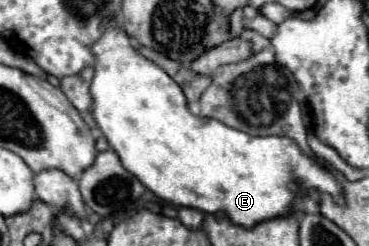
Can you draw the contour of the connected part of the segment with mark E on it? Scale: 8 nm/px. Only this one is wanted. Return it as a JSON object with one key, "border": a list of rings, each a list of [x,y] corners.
{"border":[[[113,20],[103,22],[103,26],[101,26],[101,36],[99,36],[99,40],[91,46],[91,52],[93,52],[93,56],[95,56],[95,76],[93,76],[91,88],[89,88],[89,90],[91,90],[91,98],[93,98],[93,104],[91,104],[93,118],[95,118],[97,126],[101,128],[103,136],[107,138],[109,146],[117,152],[119,160],[123,162],[123,168],[125,168],[125,170],[131,170],[131,174],[135,174],[135,176],[137,176],[155,196],[159,196],[161,200],[171,202],[171,204],[175,204],[175,206],[197,208],[197,210],[201,210],[201,212],[205,212],[205,214],[225,212],[225,214],[231,218],[231,222],[235,222],[235,224],[239,224],[239,226],[245,226],[245,228],[251,228],[251,226],[255,226],[255,224],[259,224],[259,222],[263,222],[263,220],[269,220],[269,218],[285,216],[285,214],[289,214],[291,210],[295,210],[295,198],[297,198],[297,196],[295,196],[295,192],[289,188],[289,182],[295,182],[299,188],[317,188],[317,190],[321,190],[321,192],[331,194],[331,196],[335,198],[335,202],[343,202],[343,192],[341,192],[341,186],[337,184],[335,176],[333,176],[329,170],[325,170],[323,166],[319,166],[313,158],[305,156],[291,138],[287,138],[287,136],[263,136],[263,138],[259,138],[259,136],[249,136],[249,134],[245,134],[245,132],[241,132],[241,130],[235,130],[235,128],[225,126],[225,124],[219,122],[219,120],[193,116],[193,114],[189,112],[189,108],[187,108],[187,100],[185,100],[185,94],[183,94],[181,86],[179,86],[163,68],[159,68],[153,60],[145,58],[145,56],[139,52],[139,48],[135,48],[133,38],[131,38],[125,30],[121,30],[121,28],[117,26],[117,22],[113,22]]]}

